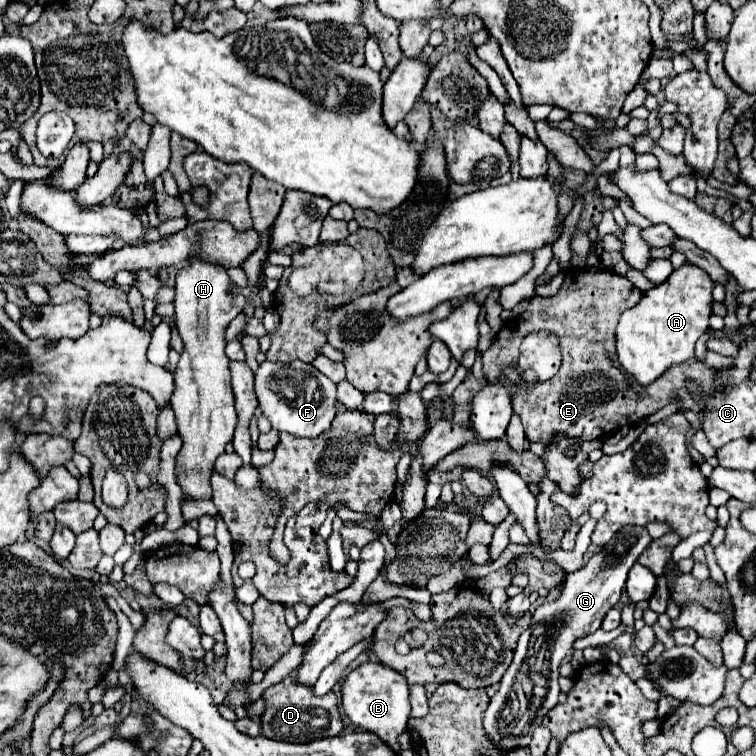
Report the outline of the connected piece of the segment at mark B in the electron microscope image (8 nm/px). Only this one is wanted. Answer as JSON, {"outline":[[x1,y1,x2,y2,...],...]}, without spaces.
{"outline":[[363,662,355,670,347,674,341,684,341,704,345,714,355,726,377,734,385,744,389,744,395,752,399,750,397,736,407,730,409,720,409,686,403,674,381,662]]}

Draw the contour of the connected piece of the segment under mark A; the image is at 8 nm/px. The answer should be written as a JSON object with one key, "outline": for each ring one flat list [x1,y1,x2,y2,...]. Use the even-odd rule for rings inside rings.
{"outline":[[685,264,675,270,663,284,645,292,641,302,625,310,617,324,617,356,623,370,647,386,657,380,669,366,687,362,695,354,695,342,709,328,713,304,713,280,705,270]]}

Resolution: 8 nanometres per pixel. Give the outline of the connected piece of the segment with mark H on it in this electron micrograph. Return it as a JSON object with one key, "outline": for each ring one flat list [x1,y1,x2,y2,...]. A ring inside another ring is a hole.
{"outline":[[191,254,189,264,177,272,175,282,175,324,183,340,183,352,175,370,175,394,171,408,179,422,179,436,183,450,179,452,179,484,187,494,187,500,211,498,209,476,219,454,225,452,225,444,231,442,237,412,235,396,231,390,229,358,225,354,225,330,233,318,237,318,247,298,231,294,235,284,227,276,227,270,219,264,203,262]]}

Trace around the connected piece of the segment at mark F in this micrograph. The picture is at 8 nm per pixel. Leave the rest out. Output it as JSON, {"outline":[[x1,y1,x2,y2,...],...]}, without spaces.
{"outline":[[293,360,289,364,263,362,255,372,255,392,259,398,259,408,279,432,317,438,337,416,337,384,303,360]]}

